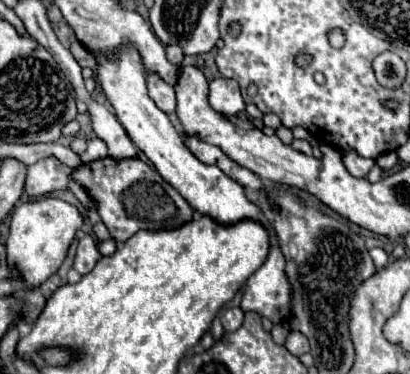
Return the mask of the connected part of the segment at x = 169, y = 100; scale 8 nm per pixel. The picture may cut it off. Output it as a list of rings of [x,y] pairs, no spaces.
[[[147,75],[146,82],[149,97],[155,101],[155,105],[167,115],[175,113],[175,89],[157,75]]]

